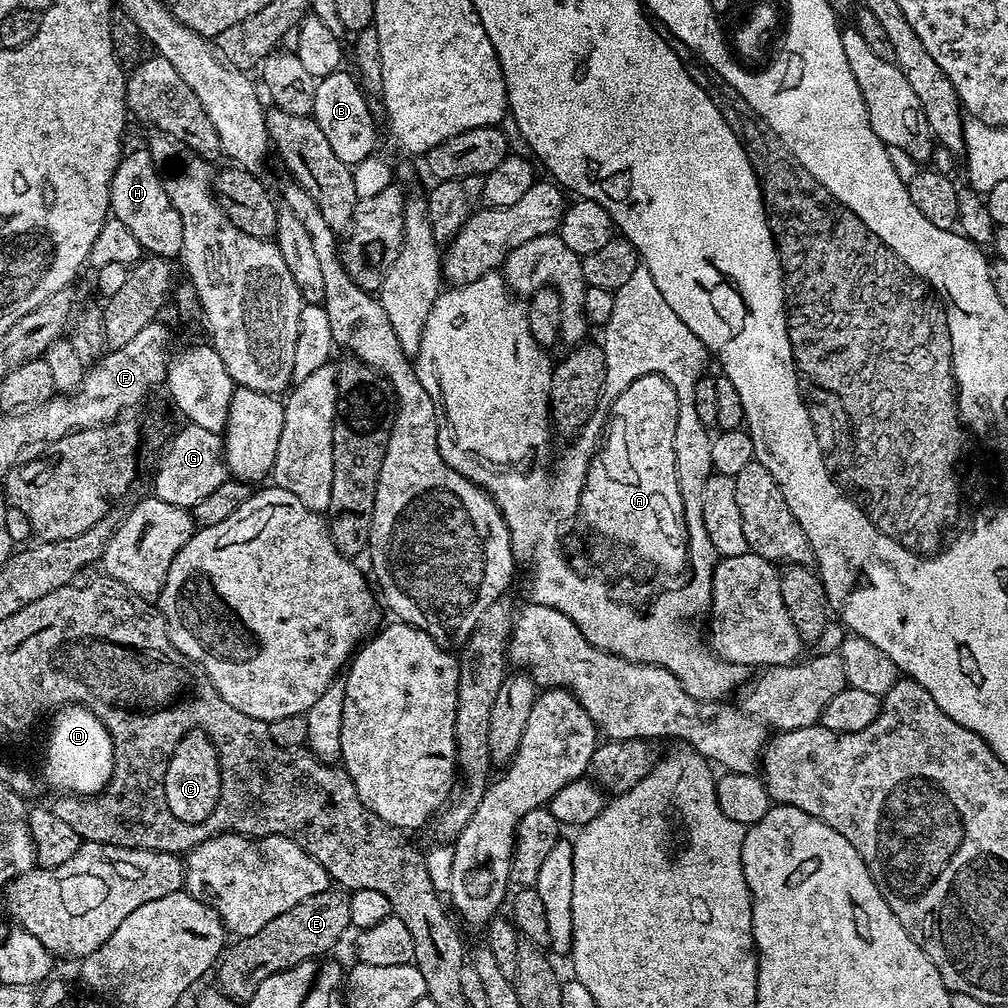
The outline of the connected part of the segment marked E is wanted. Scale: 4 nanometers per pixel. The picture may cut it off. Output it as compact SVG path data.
M329 890L322 894L314 894L298 906L286 910L286 914L278 914L258 934L241 936L236 945L229 947L223 953L218 967L215 969L219 991L237 1002L247 1002L270 978L270 974L278 974L290 966L303 960L320 958L323 952L328 952L352 928L350 918L350 902L348 896L340 890Z

